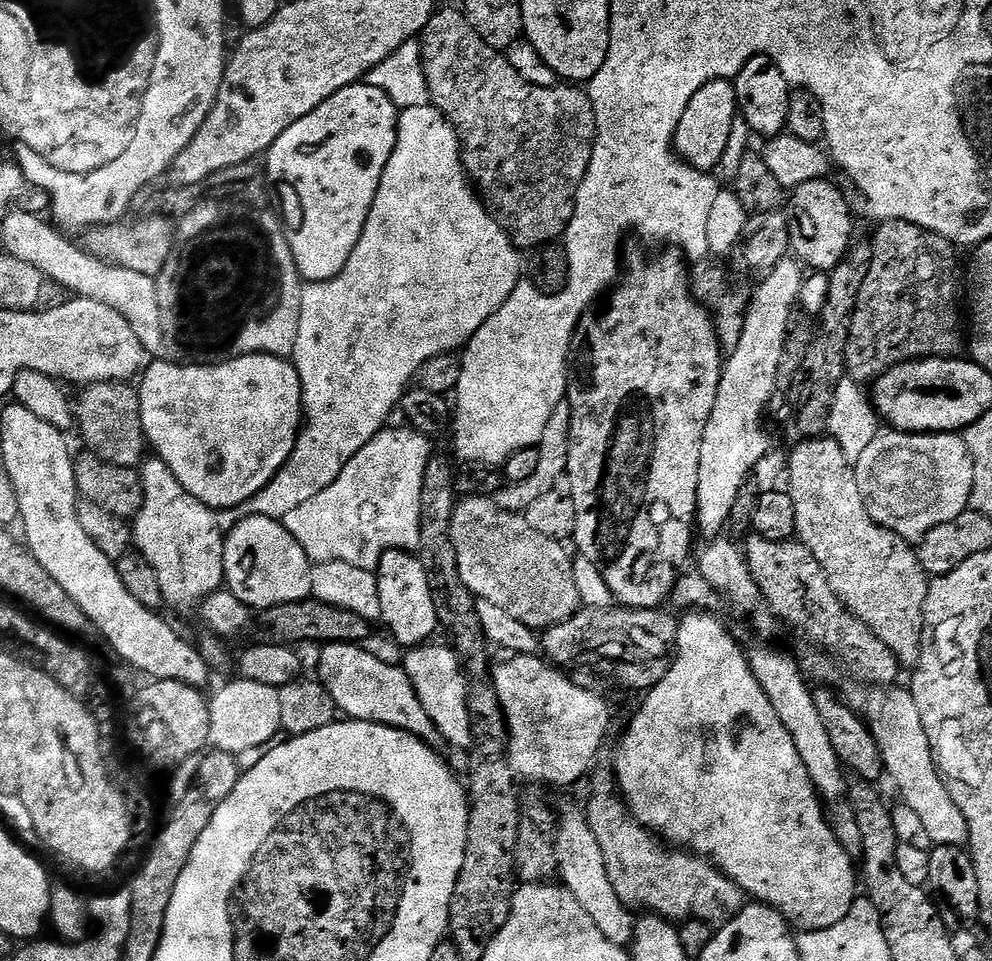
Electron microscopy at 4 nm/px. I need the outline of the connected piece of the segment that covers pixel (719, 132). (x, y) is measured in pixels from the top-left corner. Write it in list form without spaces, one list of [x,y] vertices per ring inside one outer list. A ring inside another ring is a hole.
[[[711,80],[690,98],[686,111],[682,114],[682,122],[678,122],[674,137],[674,151],[684,163],[699,172],[708,174],[710,170],[719,169],[722,154],[726,150],[730,130],[734,130],[734,122],[738,118],[736,107],[736,85],[732,80]]]

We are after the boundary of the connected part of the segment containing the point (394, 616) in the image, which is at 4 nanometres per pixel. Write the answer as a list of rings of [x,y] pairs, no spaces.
[[[387,552],[382,554],[376,567],[378,602],[382,602],[380,620],[388,632],[407,650],[431,641],[438,632],[438,621],[434,610],[434,598],[430,594],[430,582],[426,582],[426,570],[422,570],[419,555],[411,552]]]

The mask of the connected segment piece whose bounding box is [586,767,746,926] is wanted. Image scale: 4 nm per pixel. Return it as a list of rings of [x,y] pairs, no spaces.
[[[611,767],[599,768],[590,776],[592,793],[588,796],[586,815],[594,838],[598,838],[614,894],[629,910],[641,908],[641,913],[661,916],[663,920],[701,920],[713,926],[729,924],[745,906],[744,891],[711,860],[669,846],[636,823],[616,787],[615,771]]]

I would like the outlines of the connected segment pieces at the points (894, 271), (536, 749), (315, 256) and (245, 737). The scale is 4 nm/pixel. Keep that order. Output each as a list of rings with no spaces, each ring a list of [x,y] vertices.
[[[886,220],[879,225],[880,229],[876,232],[876,237],[870,240],[872,245],[872,261],[870,262],[870,270],[866,270],[866,278],[862,282],[862,290],[858,294],[858,302],[856,308],[852,312],[852,321],[850,322],[850,330],[848,331],[848,341],[846,342],[846,354],[844,355],[844,367],[847,375],[853,376],[856,380],[868,380],[874,382],[882,374],[886,374],[886,370],[890,370],[894,366],[904,364],[908,360],[928,360],[931,356],[955,357],[956,352],[960,348],[960,304],[962,300],[962,288],[956,285],[956,252],[957,245],[952,241],[942,238],[933,232],[927,232],[922,226],[914,226],[905,220]]]
[[[513,655],[490,672],[507,725],[508,761],[513,772],[517,777],[541,780],[556,788],[568,788],[584,775],[585,779],[593,771],[596,755],[608,736],[607,704],[564,676],[537,655]]]
[[[367,82],[351,84],[342,90],[338,90],[338,94],[326,98],[326,102],[322,102],[322,106],[310,110],[310,114],[306,114],[306,118],[298,118],[298,122],[294,122],[294,126],[290,126],[290,130],[282,133],[273,142],[271,148],[268,149],[266,153],[266,161],[268,160],[266,180],[269,185],[273,184],[276,187],[276,192],[280,195],[281,209],[279,208],[279,211],[282,213],[284,237],[288,240],[290,252],[293,254],[294,262],[297,270],[300,272],[302,281],[309,284],[317,284],[318,282],[332,280],[338,274],[342,274],[346,262],[350,262],[350,254],[354,254],[354,246],[358,246],[358,238],[362,238],[362,230],[366,226],[366,218],[370,218],[370,206],[374,206],[374,194],[378,194],[378,186],[382,182],[382,174],[386,170],[386,162],[390,162],[390,154],[396,145],[399,121],[400,112],[396,104],[390,102],[390,98],[386,98],[386,94],[382,90],[370,86]]]
[[[236,678],[233,684],[218,689],[214,694],[211,693],[208,706],[211,747],[218,752],[235,754],[242,750],[254,750],[271,745],[277,739],[276,732],[281,731],[282,713],[278,707],[279,693],[278,688],[262,686],[262,682],[250,682],[243,678]]]

